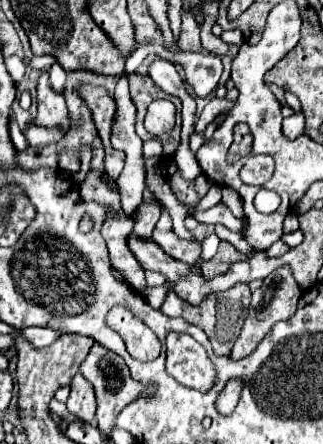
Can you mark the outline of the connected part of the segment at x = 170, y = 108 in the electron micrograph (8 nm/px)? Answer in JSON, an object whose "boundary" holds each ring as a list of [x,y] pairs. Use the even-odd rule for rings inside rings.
{"boundary":[[[165,99],[153,101],[145,117],[145,129],[151,131],[153,135],[161,135],[165,131],[171,131],[173,125],[175,125],[175,105]]]}

